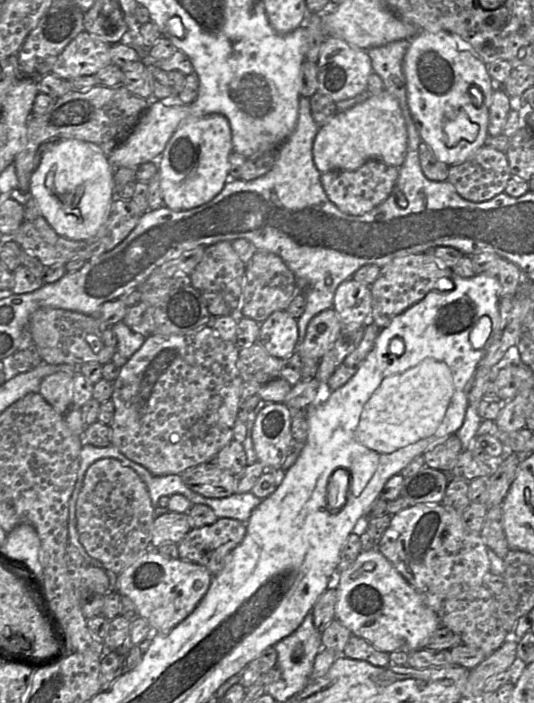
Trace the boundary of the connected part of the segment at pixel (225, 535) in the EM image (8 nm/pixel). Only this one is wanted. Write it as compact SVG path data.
M219 518L214 524L192 528L178 543L179 559L202 565L215 576L246 533L246 523L230 518Z

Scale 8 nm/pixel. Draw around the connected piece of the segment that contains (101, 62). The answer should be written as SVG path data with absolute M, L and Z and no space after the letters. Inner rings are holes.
M83 30L58 55L51 73L66 80L95 75L112 63L110 47L111 44Z

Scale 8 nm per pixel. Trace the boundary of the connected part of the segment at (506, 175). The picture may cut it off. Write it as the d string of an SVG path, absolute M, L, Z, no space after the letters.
M485 145L467 161L458 165L450 166L447 181L455 187L457 193L463 199L470 202L484 202L503 193L511 178L513 178L513 176L510 171L506 154L491 146Z

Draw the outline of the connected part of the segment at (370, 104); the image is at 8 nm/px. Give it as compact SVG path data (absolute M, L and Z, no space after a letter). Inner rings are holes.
M384 89L380 94L371 95L365 101L338 112L328 123L319 127L313 143L313 160L321 173L330 171L352 171L371 160L382 161L400 167L407 153L407 128L398 100Z

